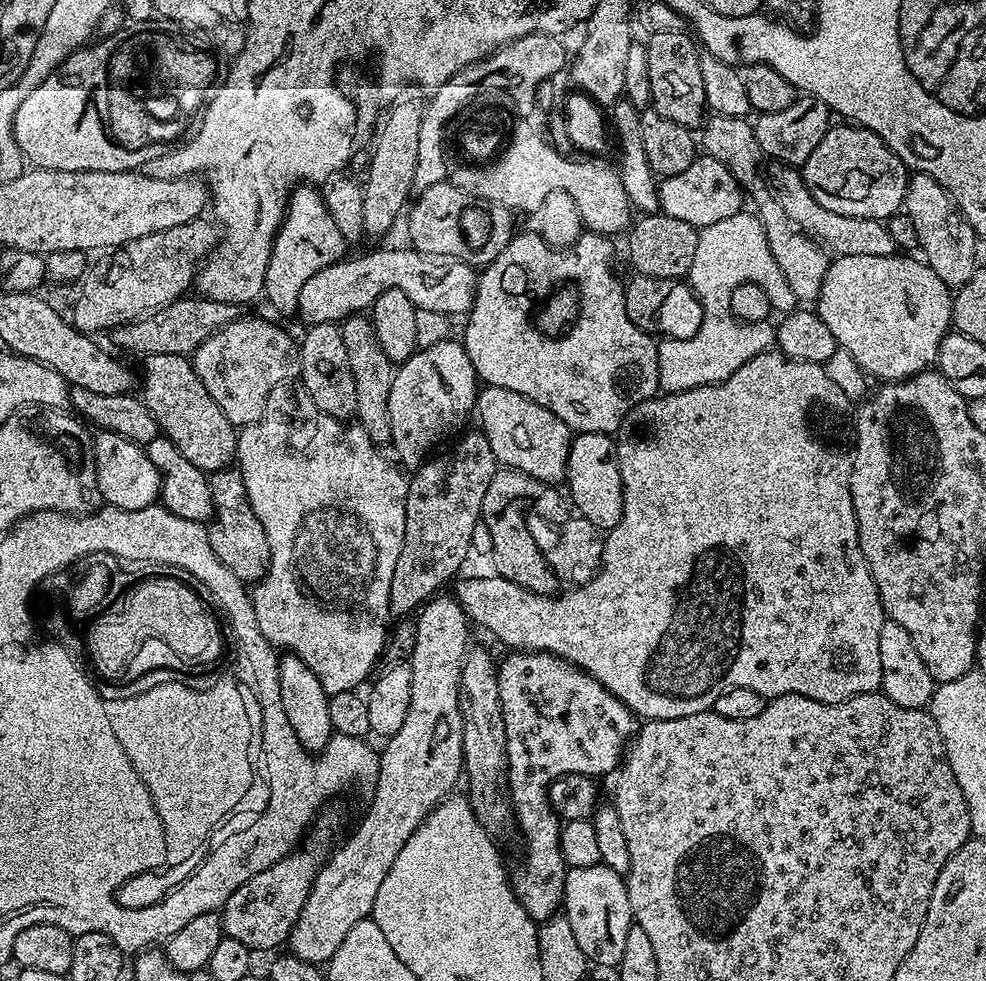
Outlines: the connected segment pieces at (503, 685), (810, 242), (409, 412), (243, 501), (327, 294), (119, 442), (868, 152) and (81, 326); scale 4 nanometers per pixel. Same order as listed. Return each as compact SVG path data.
M512 650L507 653L508 657L498 664L498 690L500 691L500 701L502 702L502 714L506 722L506 738L508 739L508 790L512 797L514 805L514 815L516 817L516 827L519 835L524 835L524 857L520 860L520 865L516 869L511 869L510 883L512 889L516 892L516 897L521 906L530 914L530 918L537 922L548 920L552 915L561 911L564 902L564 873L566 865L564 863L564 851L560 845L560 830L562 821L553 810L552 804L548 800L548 787L558 778L566 774L582 774L593 778L601 778L607 772L615 773L619 769L629 747L630 741L635 737L638 731L638 717L636 713L626 707L607 688L602 682L594 679L589 672L583 672L578 665L573 664L571 660L563 660L553 652L526 652L523 650Z
M713 115L703 125L703 132L703 151L707 155L718 158L718 162L722 162L722 166L726 166L730 170L730 174L734 174L734 178L745 193L751 199L752 196L756 199L757 209L755 208L755 211L766 230L766 242L770 242L770 254L774 254L774 262L778 262L778 270L782 270L782 276L786 278L786 282L790 282L790 290L794 290L797 301L815 302L820 297L822 278L826 278L826 270L830 263L829 253L812 237L805 236L803 232L799 231L790 217L784 213L784 205L773 193L771 196L764 189L764 180L760 177L762 153L752 124L742 116Z
M459 339L440 340L437 344L430 345L429 348L421 347L411 358L396 368L396 377L390 386L390 438L392 439L390 448L391 451L396 451L395 459L405 469L419 468L433 451L431 448L443 436L450 435L455 428L465 427L463 426L464 419L470 414L473 415L477 395L478 377L470 362L468 352Z
M229 466L211 473L208 485L214 502L214 515L207 525L210 550L218 554L218 562L228 567L234 578L246 586L255 585L268 573L270 542L266 542L266 530L262 530L262 522L258 522L258 514L250 506L246 482L235 467Z
M405 246L405 248L380 248L377 252L368 252L365 256L356 256L336 261L336 263L310 274L306 282L302 282L302 290L298 294L298 306L296 312L305 320L305 325L327 324L329 322L343 321L345 316L363 313L371 309L372 304L378 298L378 294L386 294L386 290L402 290L410 302L421 313L441 312L444 316L460 316L472 307L472 299L476 297L476 282L478 272L473 265L462 262L458 258L450 258L446 254L426 254L419 252L417 248Z
M103 430L97 433L92 441L92 453L96 459L101 501L122 510L142 510L157 503L160 500L160 475L154 462L150 462L147 451L141 445L122 438L122 434Z
M852 122L829 127L822 142L814 146L814 152L802 165L804 184L826 210L885 222L903 209L909 175L910 169L882 138L878 138L878 134Z
M201 218L111 249L101 255L104 257L96 265L93 263L79 281L80 293L72 308L71 323L85 334L107 333L180 299L193 287L202 261L217 243L217 225L211 219Z

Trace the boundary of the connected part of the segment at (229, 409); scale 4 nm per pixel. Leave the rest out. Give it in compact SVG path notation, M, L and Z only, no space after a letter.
M248 314L210 334L210 338L191 353L190 359L206 394L218 402L222 414L237 426L258 422L270 390L279 384L295 381L300 374L298 344L295 339L292 341L291 334L260 316Z

